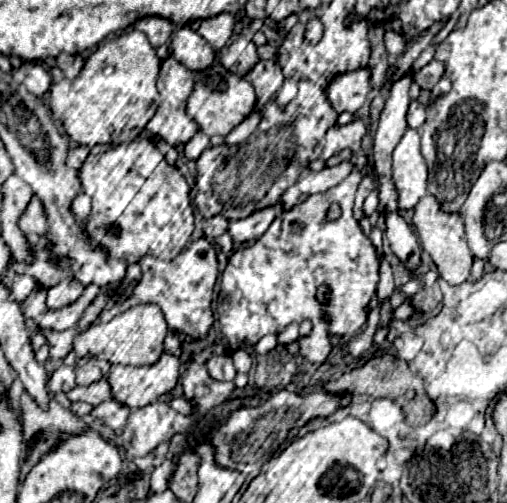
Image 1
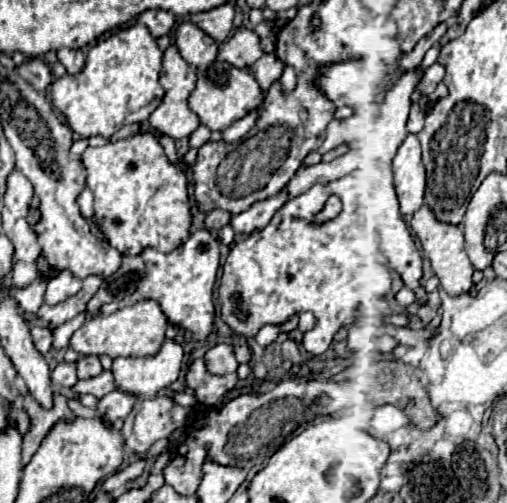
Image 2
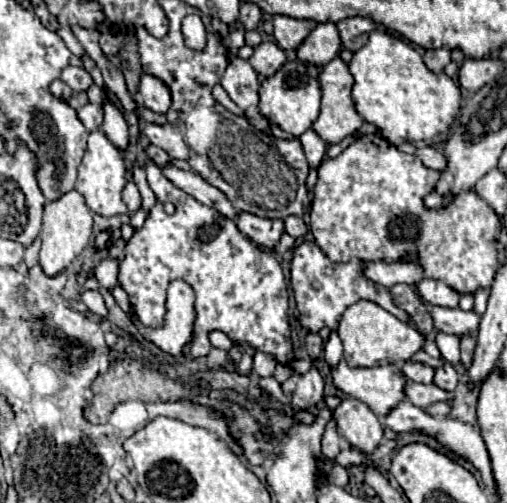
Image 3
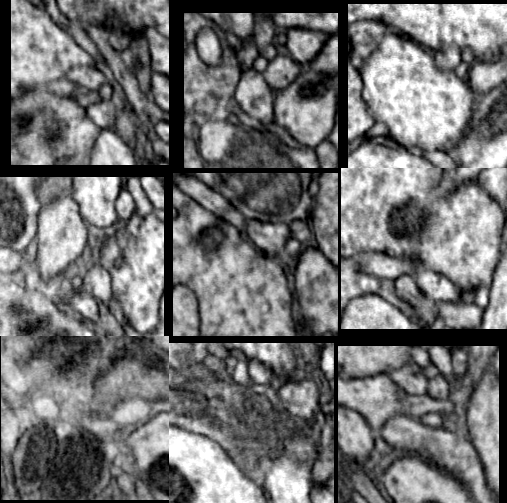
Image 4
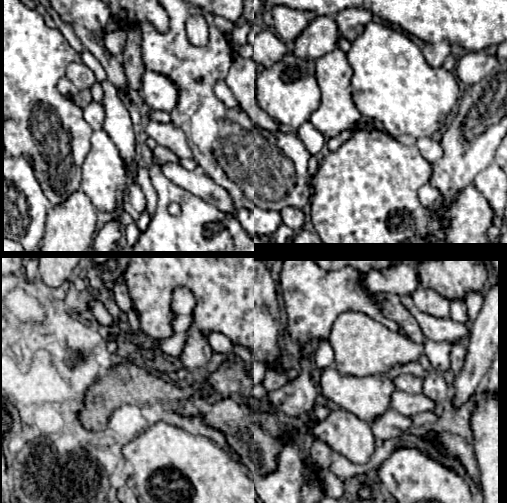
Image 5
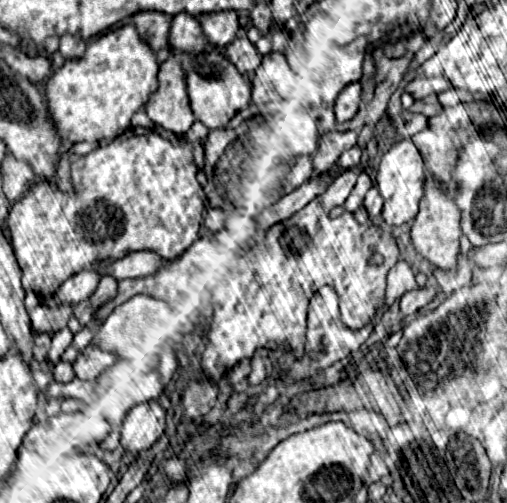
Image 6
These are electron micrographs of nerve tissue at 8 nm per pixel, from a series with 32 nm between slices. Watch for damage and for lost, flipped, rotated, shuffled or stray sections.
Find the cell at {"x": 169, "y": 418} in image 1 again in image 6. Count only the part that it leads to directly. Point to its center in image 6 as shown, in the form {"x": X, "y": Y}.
{"x": 143, "y": 426}

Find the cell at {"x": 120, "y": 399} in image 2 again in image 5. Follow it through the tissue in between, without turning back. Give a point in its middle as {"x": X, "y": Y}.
{"x": 389, "y": 425}

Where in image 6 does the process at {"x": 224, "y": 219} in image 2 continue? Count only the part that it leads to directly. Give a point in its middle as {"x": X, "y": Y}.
{"x": 213, "y": 219}

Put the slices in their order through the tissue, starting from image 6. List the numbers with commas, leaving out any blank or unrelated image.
6, 4, 3, 5, 1, 2

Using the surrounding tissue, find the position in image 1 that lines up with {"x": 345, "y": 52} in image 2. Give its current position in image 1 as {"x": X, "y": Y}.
{"x": 344, "y": 59}

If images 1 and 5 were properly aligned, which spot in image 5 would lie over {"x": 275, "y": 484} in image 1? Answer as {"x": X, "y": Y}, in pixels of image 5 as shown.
{"x": 233, "y": 490}

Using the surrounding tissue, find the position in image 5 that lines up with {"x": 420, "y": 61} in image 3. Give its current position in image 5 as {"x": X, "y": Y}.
{"x": 420, "y": 52}

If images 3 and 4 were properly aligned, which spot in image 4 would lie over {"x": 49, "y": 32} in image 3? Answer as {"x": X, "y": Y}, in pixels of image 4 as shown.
{"x": 59, "y": 29}

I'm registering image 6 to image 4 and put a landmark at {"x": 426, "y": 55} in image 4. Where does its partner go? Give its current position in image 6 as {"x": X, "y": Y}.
{"x": 94, "y": 46}

